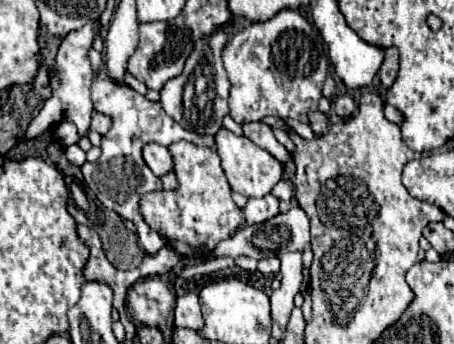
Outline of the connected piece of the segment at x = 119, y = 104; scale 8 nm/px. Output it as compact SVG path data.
M100 76L94 80L92 102L94 102L94 110L108 114L114 120L114 124L108 130L108 134L102 136L102 156L96 162L86 162L82 166L84 180L104 206L110 206L124 220L132 220L136 224L136 230L138 230L136 234L138 234L138 242L142 244L142 250L146 254L154 254L166 244L166 240L156 230L152 230L144 222L144 218L140 216L140 200L148 192L162 190L162 182L156 182L156 176L146 166L146 162L142 158L142 148L148 142L170 146L180 140L188 140L198 146L214 148L216 146L214 136L212 134L198 134L198 132L190 132L190 130L182 128L176 120L172 120L162 110L162 106L158 102L150 102L148 98L134 92L126 84L114 84L106 76Z

